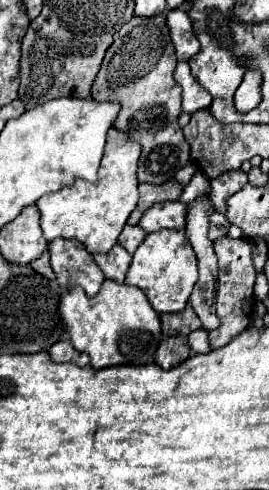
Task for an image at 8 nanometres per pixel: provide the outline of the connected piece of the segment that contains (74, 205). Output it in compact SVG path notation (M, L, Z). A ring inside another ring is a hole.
M118 129L108 131L104 157L98 169L98 181L90 183L86 179L76 179L72 185L44 195L36 207L42 215L42 231L46 233L48 243L56 237L76 239L86 245L90 253L108 253L118 235L122 233L128 215L138 203L138 181L136 167L140 157L140 145L132 141L126 133Z

